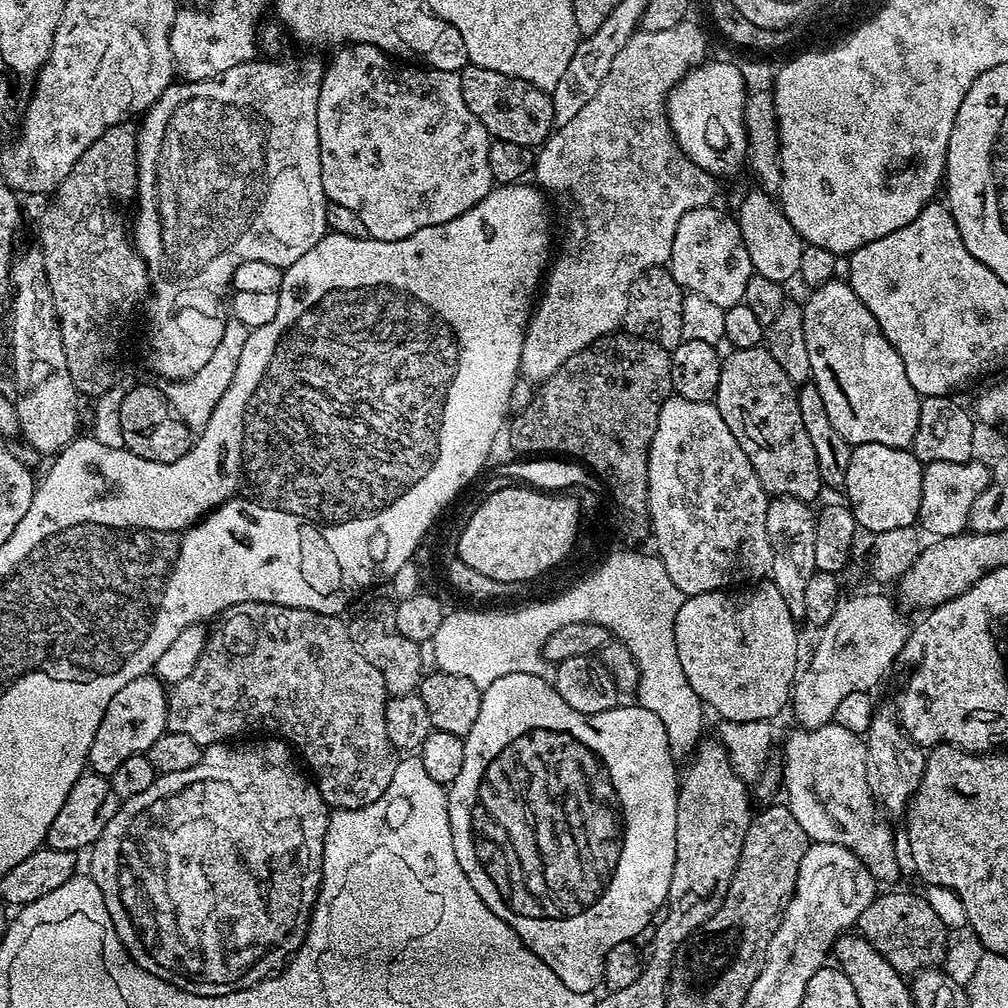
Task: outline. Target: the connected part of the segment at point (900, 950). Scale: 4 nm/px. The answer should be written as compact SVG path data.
M888 892L885 896L884 893L877 895L876 899L870 902L870 906L862 910L855 927L859 935L864 936L866 942L870 942L870 946L874 946L874 950L878 950L878 954L882 954L882 958L886 958L886 962L890 962L890 966L894 966L894 970L901 974L915 974L921 968L939 965L943 961L950 937L950 929L948 930L943 918L936 913L935 906L912 892Z

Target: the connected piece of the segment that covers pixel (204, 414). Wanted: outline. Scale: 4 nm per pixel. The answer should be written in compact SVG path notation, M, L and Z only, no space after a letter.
M233 318L227 320L223 321L222 331L210 354L210 362L206 362L206 366L202 366L202 370L198 370L196 376L191 376L189 380L173 380L166 388L171 411L184 421L186 427L193 430L204 428L206 422L210 422L214 406L218 406L222 394L226 394L226 386L230 386L234 378L234 370L238 370L238 358L242 358L242 346L246 346L250 329L242 321Z

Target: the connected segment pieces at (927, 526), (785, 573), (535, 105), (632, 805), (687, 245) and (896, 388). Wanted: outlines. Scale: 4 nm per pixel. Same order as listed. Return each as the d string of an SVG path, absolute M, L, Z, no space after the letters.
M973 458L967 460L966 463L962 462L934 462L933 464L927 465L924 469L924 477L922 478L922 498L920 499L920 514L918 517L918 524L925 533L933 532L933 537L943 538L946 536L958 536L961 535L968 528L968 515L970 514L970 506L974 506L974 498L978 498L978 494L982 494L982 490L986 490L990 479L990 468L989 465L979 464L979 459Z
M778 496L768 501L766 510L766 530L770 534L772 547L771 583L778 586L782 598L786 598L786 606L790 606L790 614L798 621L804 620L804 599L802 599L810 578L815 574L814 562L814 526L816 518L805 501L795 500L789 496Z
M469 64L458 75L462 82L462 98L466 98L470 114L486 126L489 137L535 149L552 135L555 112L552 97L545 89L516 80L510 74L498 74L498 70L479 68L477 64Z
M525 672L506 674L506 678L498 678L498 682L490 682L490 686L483 689L482 710L478 710L478 718L474 726L470 726L470 734L464 737L466 759L462 762L458 778L454 778L447 789L450 830L454 838L454 854L458 854L458 866L462 866L466 878L470 878L470 886L478 890L478 898L482 898L482 902L486 902L486 906L490 906L490 910L502 918L502 922L519 934L522 943L539 960L546 962L546 966L550 966L550 970L562 978L567 988L575 992L595 993L596 987L599 989L604 979L604 959L608 951L618 946L618 942L635 941L636 935L653 923L654 917L665 907L668 899L676 853L677 761L668 745L666 726L662 726L662 722L656 715L650 714L650 710L632 703L625 708L617 706L587 716L566 706L555 687L544 679L543 675Z
M716 206L682 214L682 222L678 222L678 230L674 230L670 271L674 282L685 292L702 294L702 298L725 309L743 301L746 282L754 274L739 223L719 212Z
M833 278L822 285L813 287L808 293L810 293L808 301L803 301L802 307L804 310L804 329L806 330L806 350L810 354L810 370L812 371L810 380L811 383L818 386L818 390L822 394L822 402L826 402L826 414L830 414L830 423L834 425L834 430L838 430L838 434L842 434L842 438L846 438L846 442L853 446L881 444L895 448L908 448L918 430L918 414L920 413L922 397L914 390L914 386L910 386L910 378L906 378L906 366L902 366L902 358L898 354L898 350L894 350L894 346L886 338L886 334L882 334L874 314L870 314L870 310L866 310L862 298L858 298L858 294L854 294L852 287L843 279Z

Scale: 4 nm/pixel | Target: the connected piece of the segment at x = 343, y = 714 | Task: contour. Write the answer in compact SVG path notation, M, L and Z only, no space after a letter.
M242 602L230 606L226 611L220 613L218 619L215 621L216 625L211 625L208 641L202 650L202 654L198 658L198 662L194 662L194 670L190 670L190 674L186 674L186 678L182 678L182 682L171 685L168 692L168 727L167 731L177 732L178 734L186 734L190 738L194 738L194 742L198 742L202 746L210 744L222 744L225 742L235 741L237 738L244 738L247 732L264 732L260 734L267 734L272 738L279 738L287 742L297 753L300 752L304 755L303 763L308 763L307 771L311 773L315 780L316 789L322 794L324 801L328 803L329 809L335 810L337 808L361 808L362 806L370 806L370 802L378 802L378 798L382 798L382 794L386 794L386 786L390 786L390 778L394 778L394 770L398 763L398 753L396 747L390 742L390 738L386 738L386 702L388 701L389 694L386 686L382 682L382 674L378 674L378 670L374 670L374 666L370 666L370 662L366 662L366 658L358 650L358 646L350 638L348 633L348 625L339 615L327 616L325 612L315 612L310 608L295 608L294 606L282 606L281 604L267 604L266 602Z

